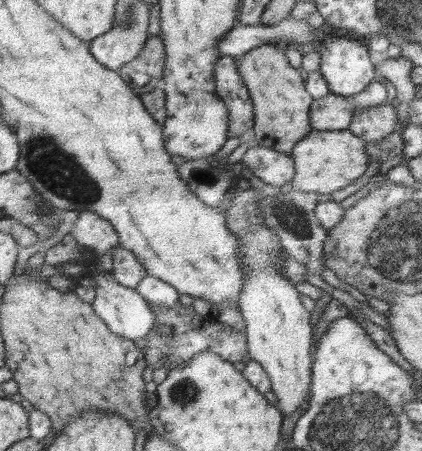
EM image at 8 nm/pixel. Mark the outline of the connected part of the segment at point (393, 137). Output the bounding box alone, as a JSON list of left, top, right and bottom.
[365,130,405,175]

